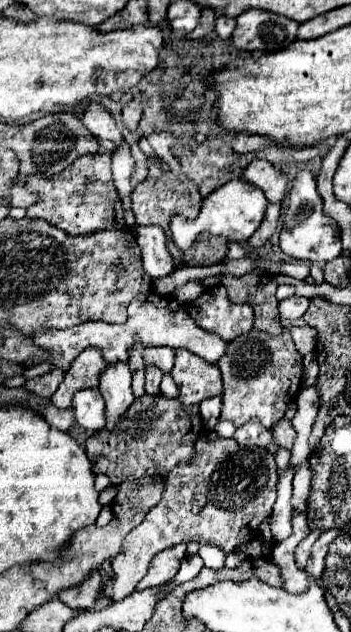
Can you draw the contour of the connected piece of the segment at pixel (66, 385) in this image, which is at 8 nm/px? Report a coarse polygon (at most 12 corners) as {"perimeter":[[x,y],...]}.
{"perimeter":[[93,346],[75,358],[51,402],[69,408],[77,390],[99,386],[105,370]]}

